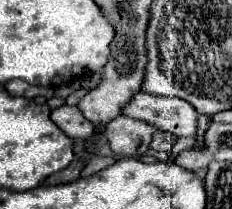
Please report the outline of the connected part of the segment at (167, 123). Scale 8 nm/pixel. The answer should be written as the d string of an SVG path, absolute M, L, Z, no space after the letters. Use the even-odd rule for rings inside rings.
M138 92L130 98L122 108L124 116L132 116L136 120L144 120L158 130L172 132L174 136L190 136L196 134L196 118L198 112L186 100L168 96L154 96Z

